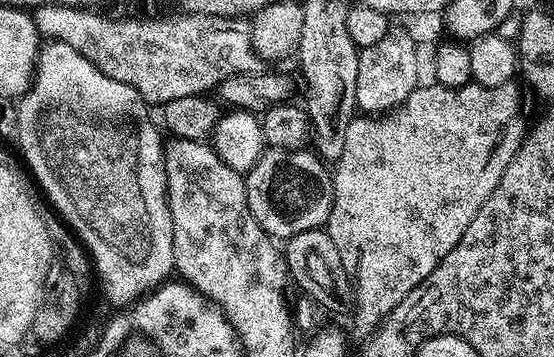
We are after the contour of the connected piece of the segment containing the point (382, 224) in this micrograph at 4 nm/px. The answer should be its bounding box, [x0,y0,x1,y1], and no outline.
[326,81,526,336]

